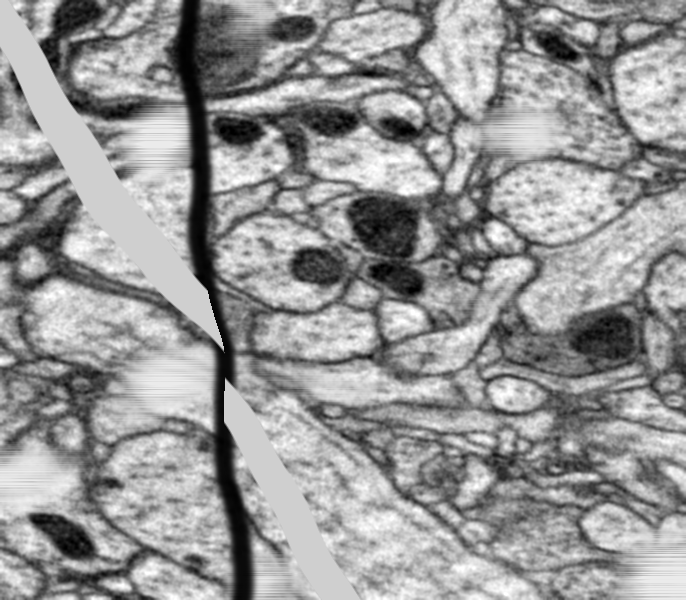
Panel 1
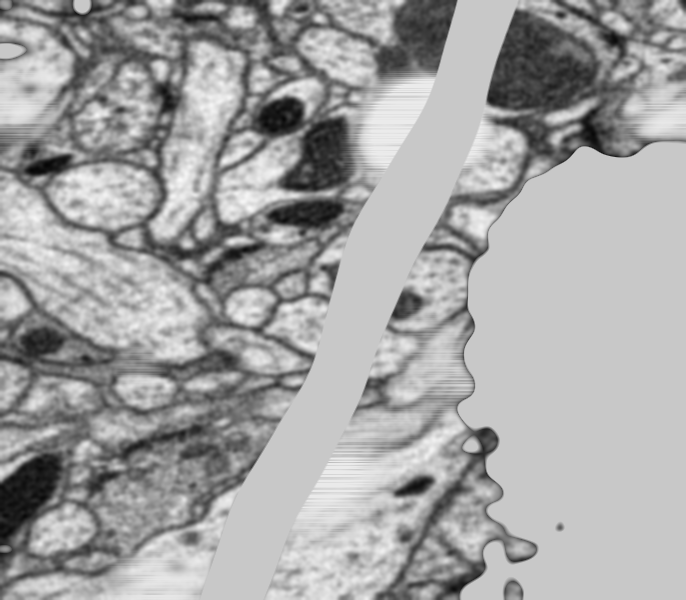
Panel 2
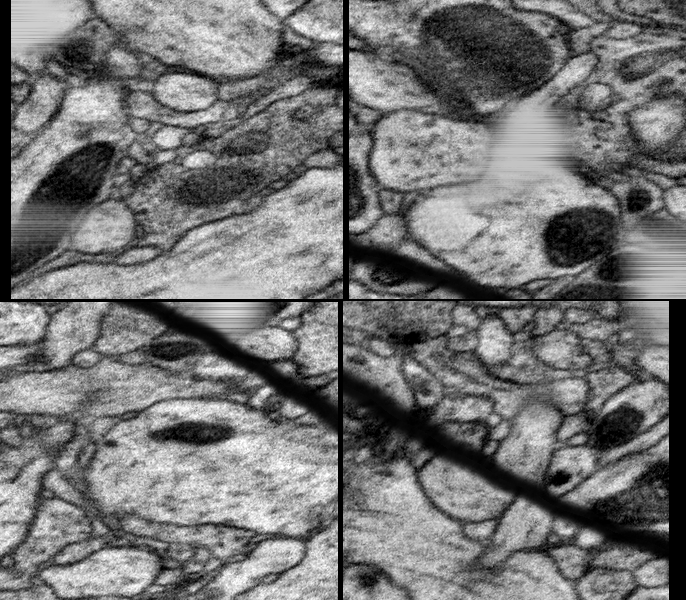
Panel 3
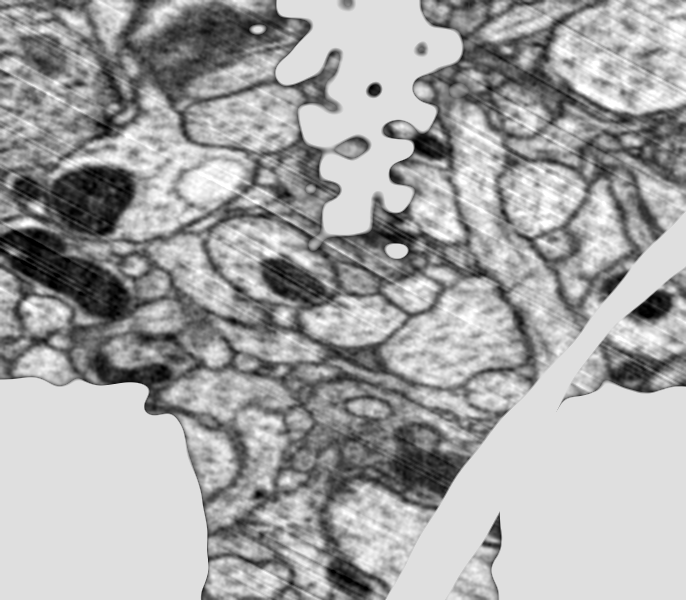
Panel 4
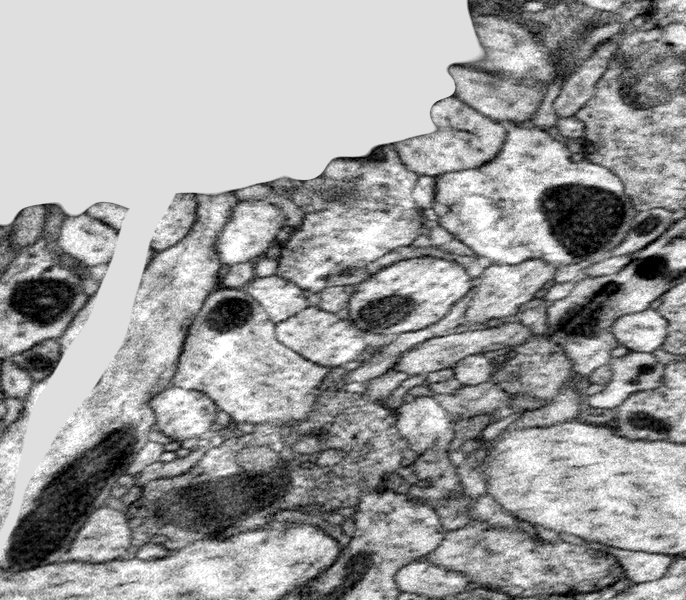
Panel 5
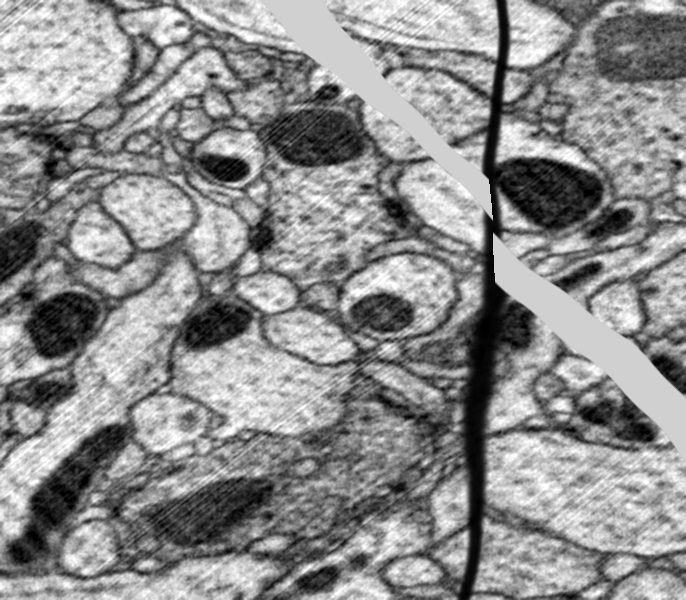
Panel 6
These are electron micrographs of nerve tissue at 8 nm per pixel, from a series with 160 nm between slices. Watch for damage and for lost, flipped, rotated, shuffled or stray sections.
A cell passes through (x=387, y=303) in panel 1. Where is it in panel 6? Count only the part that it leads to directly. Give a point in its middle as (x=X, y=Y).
(x=270, y=293)

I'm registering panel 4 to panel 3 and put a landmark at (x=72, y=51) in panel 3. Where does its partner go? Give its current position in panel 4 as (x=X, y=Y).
(x=633, y=365)

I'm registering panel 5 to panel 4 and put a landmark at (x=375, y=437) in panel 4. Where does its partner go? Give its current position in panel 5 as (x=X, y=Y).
(x=301, y=456)

